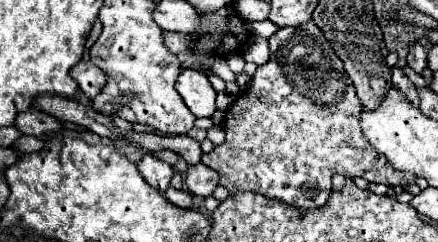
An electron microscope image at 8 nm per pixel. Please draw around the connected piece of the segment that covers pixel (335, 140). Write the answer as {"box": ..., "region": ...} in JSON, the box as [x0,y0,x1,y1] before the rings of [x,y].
{"box":[201,22,415,210],"region":[[[307,22],[295,28],[279,28],[271,38],[269,62],[257,66],[249,86],[237,96],[225,114],[223,130],[225,142],[203,154],[201,162],[219,172],[219,184],[231,194],[239,190],[259,192],[267,198],[309,210],[323,208],[331,198],[331,176],[343,174],[347,178],[361,176],[369,182],[383,182],[389,186],[415,184],[415,176],[395,170],[383,154],[379,154],[363,136],[359,126],[359,98],[351,86],[343,62],[337,58],[323,32]]]}

